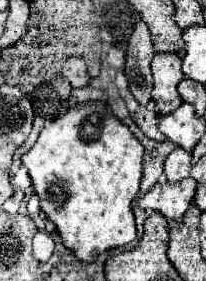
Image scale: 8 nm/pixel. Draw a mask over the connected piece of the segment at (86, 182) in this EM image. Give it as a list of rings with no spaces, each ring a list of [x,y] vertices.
[[[87,101],[71,107],[65,115],[47,123],[39,133],[37,143],[21,157],[21,163],[29,169],[33,189],[41,199],[41,211],[55,223],[63,245],[71,249],[77,259],[91,263],[99,253],[127,245],[137,237],[131,201],[139,193],[143,155],[145,147],[135,139],[129,127],[113,115],[105,101]]]

